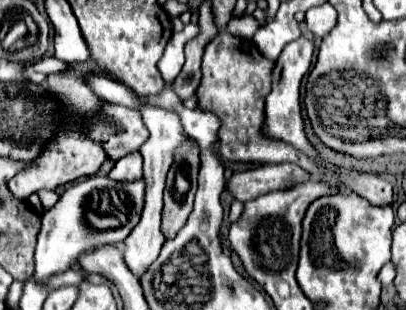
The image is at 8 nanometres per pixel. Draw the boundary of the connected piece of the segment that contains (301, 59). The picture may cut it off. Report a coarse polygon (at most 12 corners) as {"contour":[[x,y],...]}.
{"contour":[[287,44],[273,68],[263,134],[283,140],[313,162],[305,136],[301,80],[315,46]]}

